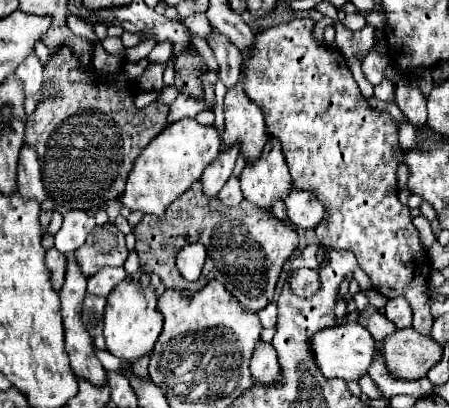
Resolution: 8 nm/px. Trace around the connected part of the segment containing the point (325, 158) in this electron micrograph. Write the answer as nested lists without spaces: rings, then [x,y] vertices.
[[[297,18],[259,32],[255,36],[253,56],[243,64],[247,74],[245,92],[265,112],[269,134],[281,140],[295,186],[313,192],[325,206],[325,216],[315,228],[319,242],[327,248],[351,250],[357,256],[359,266],[371,278],[373,288],[389,298],[405,296],[413,308],[413,328],[421,334],[431,334],[433,318],[425,294],[429,280],[429,256],[421,246],[417,228],[411,224],[409,208],[397,198],[397,124],[389,118],[389,114],[369,108],[351,76],[351,70],[347,68],[345,56],[335,48],[319,46],[311,36],[313,26],[315,22],[311,18]]]

